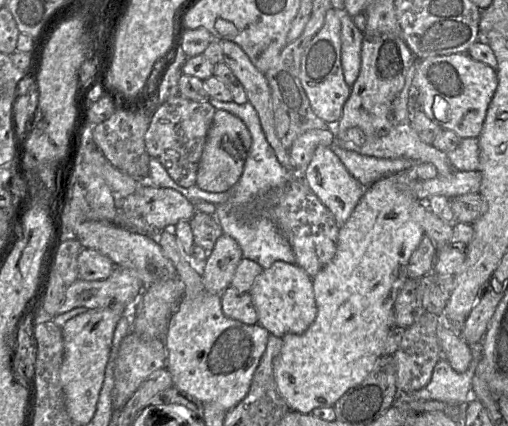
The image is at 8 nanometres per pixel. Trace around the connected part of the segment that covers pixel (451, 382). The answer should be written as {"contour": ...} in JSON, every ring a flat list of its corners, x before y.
{"contour":[[482,342,471,346,472,360,465,372,456,372,445,358,440,358,430,382,417,391,399,392,393,406,412,400,441,401,452,406,466,405,472,397,472,379,482,358]]}

